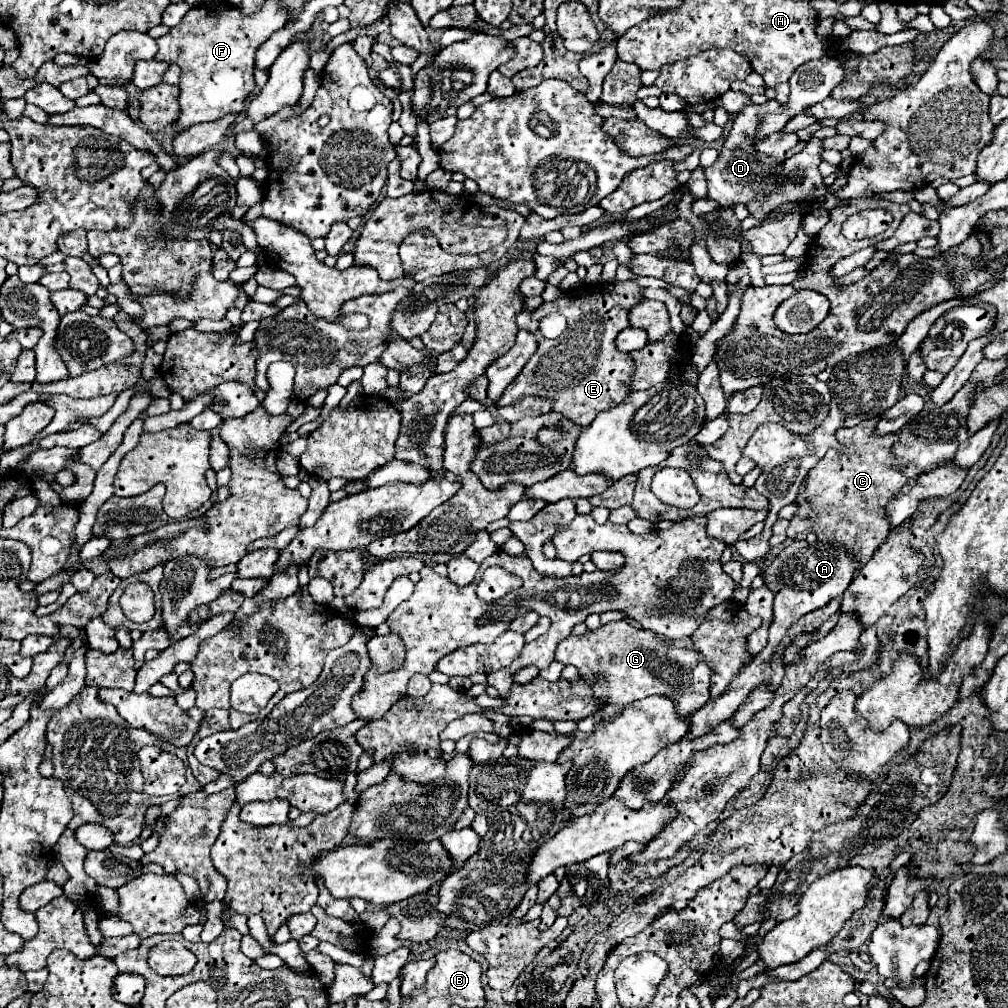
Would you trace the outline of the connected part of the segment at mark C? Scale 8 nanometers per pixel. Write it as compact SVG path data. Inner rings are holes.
M873 417L857 427L845 427L835 433L837 441L843 443L847 451L837 453L835 449L829 449L829 453L809 471L809 481L797 495L799 511L787 529L791 539L801 537L801 533L815 533L821 543L839 543L859 561L869 561L881 541L887 539L889 523L885 519L885 505L913 479L905 477L905 471L893 465L897 433L875 435L879 421L881 417Z

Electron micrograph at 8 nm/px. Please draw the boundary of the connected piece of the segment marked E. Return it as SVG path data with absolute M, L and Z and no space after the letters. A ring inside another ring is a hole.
M633 281L581 285L573 291L565 291L565 297L543 303L537 311L517 315L517 327L527 329L537 337L539 349L523 367L523 371L509 383L495 407L505 407L529 395L545 397L553 401L553 411L565 415L579 427L587 427L599 411L611 409L623 403L631 393L633 359L629 353L621 353L615 347L619 331L629 327L629 309L639 303L641 287ZM549 313L561 313L567 317L567 329L557 339L545 339L539 331L539 319Z

